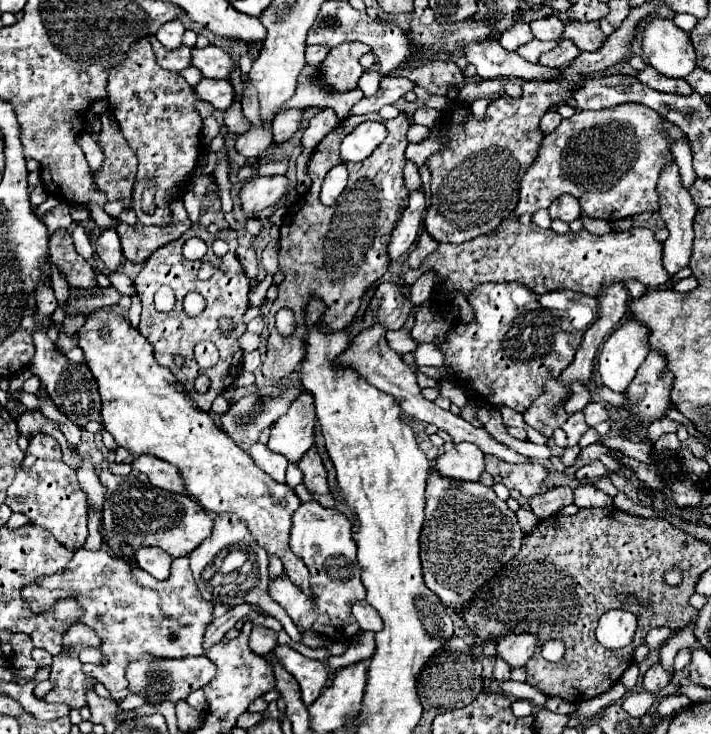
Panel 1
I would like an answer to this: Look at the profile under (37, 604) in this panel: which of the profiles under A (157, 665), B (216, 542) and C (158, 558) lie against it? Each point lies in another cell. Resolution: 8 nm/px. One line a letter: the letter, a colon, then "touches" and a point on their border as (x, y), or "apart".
A: touches (155, 656)
B: touches (196, 583)
C: touches (155, 577)

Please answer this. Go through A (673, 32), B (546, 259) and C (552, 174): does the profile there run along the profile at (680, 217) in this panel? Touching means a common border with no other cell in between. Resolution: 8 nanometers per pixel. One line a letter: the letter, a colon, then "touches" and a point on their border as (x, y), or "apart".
A: apart
B: touches (662, 262)
C: touches (656, 185)

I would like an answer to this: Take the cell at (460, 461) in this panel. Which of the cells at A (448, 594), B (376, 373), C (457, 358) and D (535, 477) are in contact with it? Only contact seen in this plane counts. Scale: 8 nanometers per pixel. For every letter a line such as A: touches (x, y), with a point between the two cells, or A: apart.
A: touches (453, 477)
B: touches (472, 443)
C: apart
D: touches (484, 463)

